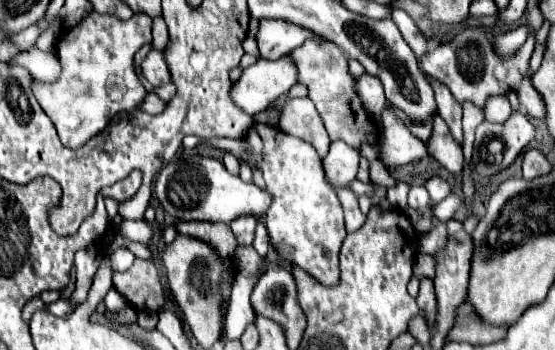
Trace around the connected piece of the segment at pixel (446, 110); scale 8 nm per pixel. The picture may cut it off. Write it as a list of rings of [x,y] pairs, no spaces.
[[[428,77],[432,89],[434,89],[434,95],[436,95],[436,103],[438,103],[438,115],[446,121],[448,129],[452,131],[454,139],[458,143],[462,143],[462,105],[456,103],[456,99],[452,99],[452,93],[448,91],[448,87],[444,83],[440,83],[438,79],[434,77]]]

